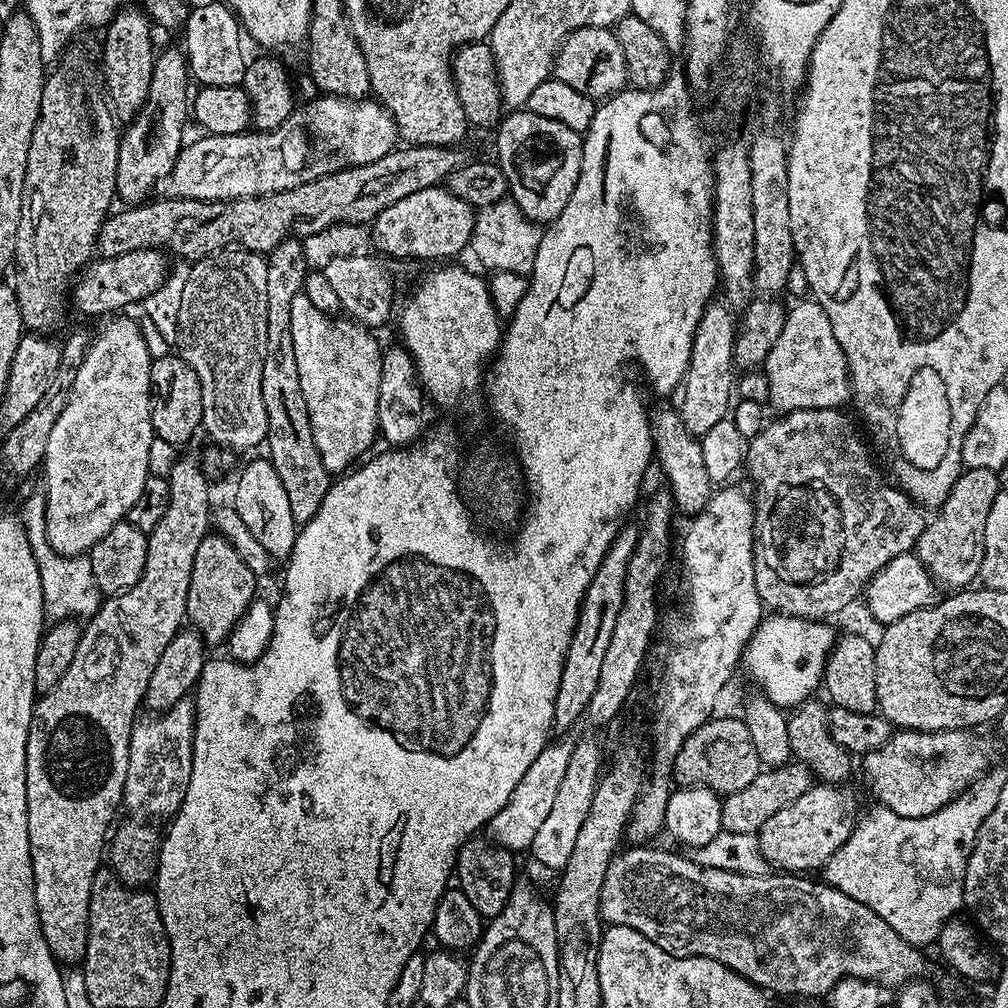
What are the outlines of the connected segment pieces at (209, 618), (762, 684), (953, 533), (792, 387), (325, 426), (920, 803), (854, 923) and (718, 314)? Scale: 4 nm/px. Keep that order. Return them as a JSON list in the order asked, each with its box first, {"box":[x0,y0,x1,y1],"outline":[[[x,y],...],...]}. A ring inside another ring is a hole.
[{"box":[186,534,258,645],"outline":[[[209,534],[202,538],[202,542],[198,542],[198,551],[194,553],[194,566],[190,570],[190,590],[186,598],[186,606],[188,607],[187,619],[191,627],[195,628],[204,639],[205,645],[223,645],[227,641],[228,635],[232,633],[242,614],[246,614],[252,601],[257,599],[256,583],[258,577],[251,572],[249,566],[246,566],[238,550],[225,536]]]},{"box":[742,614,838,710],"outline":[[[768,614],[761,619],[760,624],[754,630],[754,634],[750,638],[750,642],[744,648],[744,654],[742,657],[742,668],[745,668],[748,671],[748,676],[753,680],[753,685],[758,686],[759,691],[763,692],[765,696],[769,696],[774,703],[779,708],[785,710],[791,710],[804,703],[805,700],[809,699],[813,695],[812,692],[815,688],[819,689],[821,687],[823,678],[824,678],[824,668],[828,665],[828,656],[832,652],[832,649],[835,648],[836,642],[838,639],[837,633],[832,633],[832,628],[828,622],[817,622],[815,619],[809,618],[807,616],[785,616],[783,614]]]},{"box":[914,468,1002,590],"outline":[[[964,468],[954,486],[948,492],[946,502],[940,505],[936,516],[927,521],[918,538],[914,549],[916,557],[926,566],[933,580],[944,584],[948,590],[964,590],[979,577],[982,566],[982,554],[986,542],[986,518],[990,515],[990,506],[994,506],[994,498],[1002,491],[1001,477],[994,470],[978,470],[977,468]]]},{"box":[762,298,852,414],"outline":[[[805,298],[797,306],[794,323],[782,330],[778,342],[774,342],[770,354],[764,359],[762,371],[770,386],[768,404],[776,407],[780,414],[798,410],[840,408],[844,403],[849,403],[852,394],[848,363],[842,346],[838,346],[834,326],[830,326],[826,310],[822,310],[822,306],[811,298]]]},{"box":[290,294,384,474],"outline":[[[303,294],[294,298],[290,306],[290,327],[302,394],[322,466],[331,474],[351,469],[357,463],[356,456],[363,457],[363,452],[378,440],[378,392],[384,366],[382,347],[372,337],[375,335],[351,318],[340,319],[324,315]]]},{"box":[863,730,993,818],"outline":[[[896,730],[881,748],[863,753],[864,776],[885,808],[902,818],[922,818],[942,810],[993,767],[988,744],[971,731],[914,732]]]},{"box":[600,846,924,996],"outline":[[[636,846],[640,848],[625,847],[619,854],[613,856],[610,866],[606,870],[606,878],[600,887],[600,919],[609,925],[621,924],[627,928],[636,928],[650,942],[654,942],[662,950],[675,952],[678,956],[705,956],[722,962],[727,968],[733,968],[740,976],[745,976],[753,984],[767,990],[769,993],[781,992],[784,996],[824,996],[831,993],[833,986],[840,980],[853,976],[859,980],[873,980],[885,990],[899,989],[901,986],[917,979],[924,968],[924,960],[921,949],[906,942],[870,906],[862,906],[862,902],[856,902],[850,898],[850,894],[842,894],[842,890],[834,890],[816,878],[809,878],[804,874],[771,874],[769,876],[747,876],[744,873],[731,872],[730,870],[704,868],[698,865],[687,855],[679,856],[676,852],[663,852],[660,848],[648,848],[652,846]]]},{"box":[678,302,738,438],"outline":[[[719,302],[709,303],[708,309],[704,311],[698,326],[692,349],[690,350],[690,362],[688,363],[688,373],[684,375],[680,395],[682,398],[678,403],[678,411],[682,418],[683,425],[688,432],[697,438],[704,436],[707,430],[710,430],[715,423],[727,419],[732,408],[732,399],[735,389],[734,373],[734,342],[738,331],[738,320],[734,317],[733,309],[729,308],[727,303]]]}]

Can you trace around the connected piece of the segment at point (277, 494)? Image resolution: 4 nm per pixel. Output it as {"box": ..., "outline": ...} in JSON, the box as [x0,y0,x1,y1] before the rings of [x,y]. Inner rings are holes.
{"box":[234,458,298,561],"outline":[[[268,458],[252,460],[241,470],[240,477],[236,480],[234,507],[242,518],[243,524],[255,538],[258,538],[273,561],[287,561],[294,550],[298,525],[294,520],[293,511],[290,510],[285,487],[282,486],[282,481]]]}

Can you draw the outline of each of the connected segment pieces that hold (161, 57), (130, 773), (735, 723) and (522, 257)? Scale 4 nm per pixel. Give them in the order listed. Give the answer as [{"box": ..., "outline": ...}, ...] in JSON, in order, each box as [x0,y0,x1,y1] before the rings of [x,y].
[{"box":[116,48,190,206],"outline":[[[177,48],[157,51],[146,102],[123,129],[120,138],[116,196],[124,199],[123,203],[128,206],[145,203],[153,195],[151,192],[163,185],[170,170],[174,170],[174,162],[180,157],[180,149],[186,143],[184,123],[190,120],[190,69],[187,55]]]},{"box":[124,698,196,818],"outline":[[[185,698],[179,700],[170,710],[165,712],[157,712],[155,714],[144,714],[137,719],[132,725],[132,733],[130,734],[130,766],[126,770],[126,782],[124,783],[124,803],[125,809],[129,808],[129,813],[143,814],[148,818],[156,818],[152,816],[165,816],[171,818],[176,815],[176,811],[182,806],[184,795],[186,794],[186,786],[190,782],[190,770],[192,769],[192,751],[194,750],[194,730],[196,729],[196,706],[191,699]]]},{"box":[672,716,762,797],"outline":[[[719,716],[698,726],[685,738],[672,764],[672,778],[677,785],[712,788],[721,797],[726,797],[750,786],[750,782],[758,778],[762,765],[743,719]]]},{"box":[468,198,542,276],"outline":[[[505,198],[476,212],[475,226],[468,248],[490,272],[508,271],[528,276],[532,273],[542,236],[541,225],[526,218],[516,203],[510,198]]]}]

